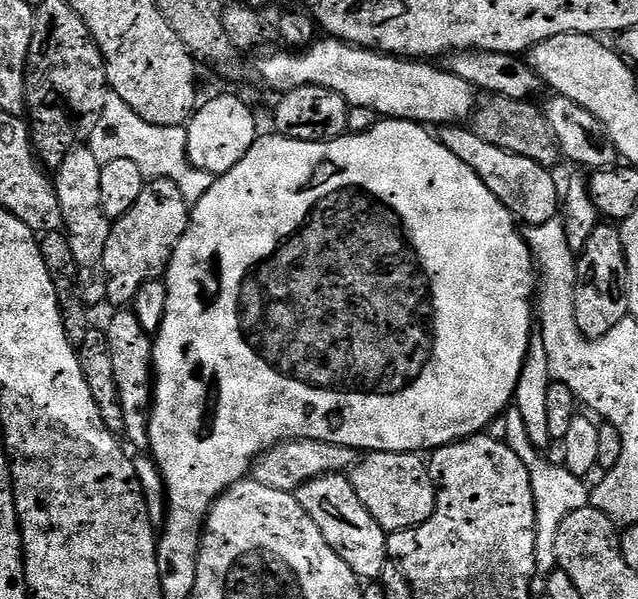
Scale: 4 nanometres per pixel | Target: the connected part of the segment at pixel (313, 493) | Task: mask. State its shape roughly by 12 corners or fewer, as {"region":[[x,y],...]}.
{"region":[[346,474],[294,492],[360,581],[389,562],[388,532]]}

